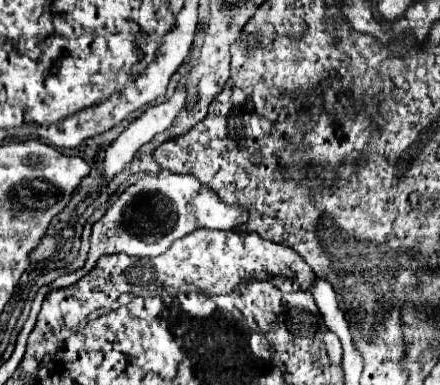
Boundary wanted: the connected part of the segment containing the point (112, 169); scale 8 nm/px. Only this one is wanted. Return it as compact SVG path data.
M178 84L178 88L176 88L176 92L164 102L164 104L156 104L156 106L150 106L142 116L138 116L108 148L106 148L106 156L104 156L104 176L102 176L102 182L104 182L104 186L108 186L110 184L110 180L114 180L116 178L116 174L120 174L122 170L124 170L124 166L132 160L132 156L136 154L136 150L142 146L142 144L146 144L146 142L150 142L156 134L162 134L162 132L166 132L170 126L172 126L172 122L174 122L174 118L176 118L176 114L184 108L184 104L186 104L186 88L182 86L182 84Z

